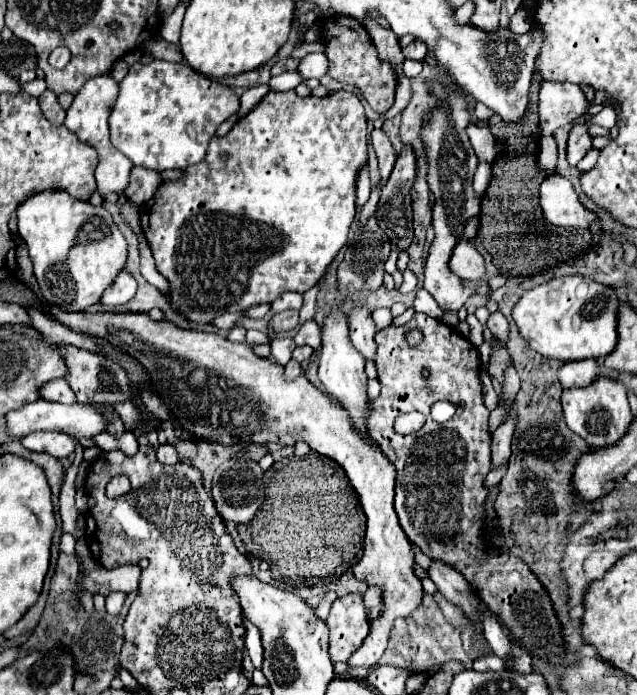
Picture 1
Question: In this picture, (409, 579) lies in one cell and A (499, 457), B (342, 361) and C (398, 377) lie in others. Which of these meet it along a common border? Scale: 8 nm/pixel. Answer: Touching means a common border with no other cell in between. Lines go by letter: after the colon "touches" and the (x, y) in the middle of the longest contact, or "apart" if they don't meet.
A: apart
B: touches (347, 415)
C: touches (394, 488)

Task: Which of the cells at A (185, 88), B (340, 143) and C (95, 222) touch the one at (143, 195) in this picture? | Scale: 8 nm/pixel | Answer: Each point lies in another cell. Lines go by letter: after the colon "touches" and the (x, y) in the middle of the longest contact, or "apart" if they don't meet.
A: touches (147, 168)
B: touches (152, 195)
C: apart

